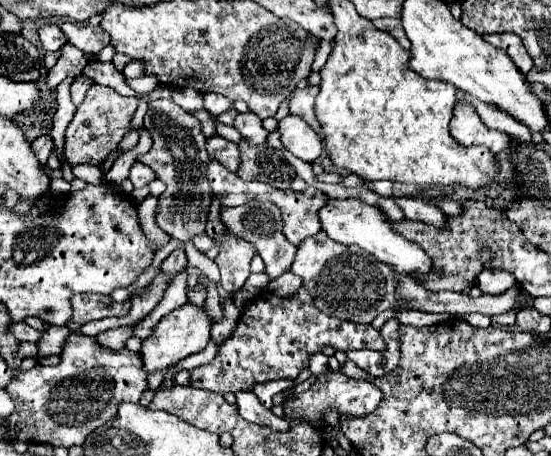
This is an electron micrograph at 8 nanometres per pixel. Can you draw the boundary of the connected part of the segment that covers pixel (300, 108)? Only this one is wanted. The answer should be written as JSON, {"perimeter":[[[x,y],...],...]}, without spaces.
{"perimeter":[[[308,84],[304,90],[298,90],[294,94],[294,98],[290,100],[290,114],[296,114],[300,116],[304,122],[308,122],[312,126],[312,130],[316,130],[320,134],[320,124],[316,120],[316,114],[314,114],[314,98],[318,94],[318,86],[312,86]]]}

